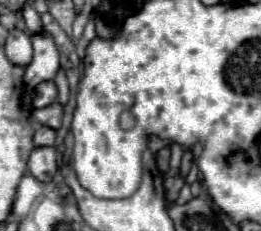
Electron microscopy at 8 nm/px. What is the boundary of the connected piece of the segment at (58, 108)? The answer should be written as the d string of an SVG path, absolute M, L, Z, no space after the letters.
M55 101L55 103L51 103L51 105L45 107L45 109L33 111L31 117L37 119L37 121L41 121L43 125L49 125L49 127L53 127L53 129L59 129L59 127L61 127L61 119L63 119L63 105Z

